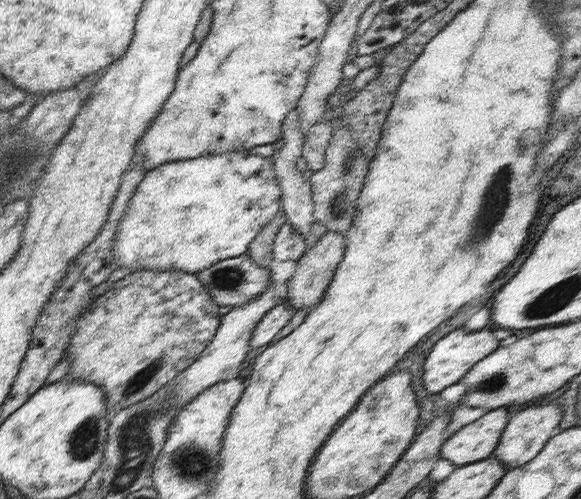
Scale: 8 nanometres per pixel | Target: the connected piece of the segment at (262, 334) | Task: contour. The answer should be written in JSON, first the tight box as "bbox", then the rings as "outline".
{"bbox":[250,299,295,350],"outline":[[[286,299],[278,303],[264,315],[258,322],[256,329],[250,338],[250,350],[258,349],[262,345],[269,345],[272,339],[276,339],[279,331],[292,319],[295,309]]]}

